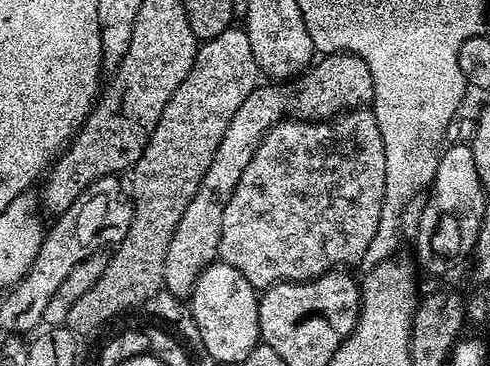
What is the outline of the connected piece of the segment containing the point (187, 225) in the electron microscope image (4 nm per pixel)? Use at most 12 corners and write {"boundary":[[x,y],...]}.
{"boundary":[[331,53],[301,89],[258,84],[223,133],[167,247],[182,299],[218,260],[225,204],[285,118],[372,106],[362,57]]}

